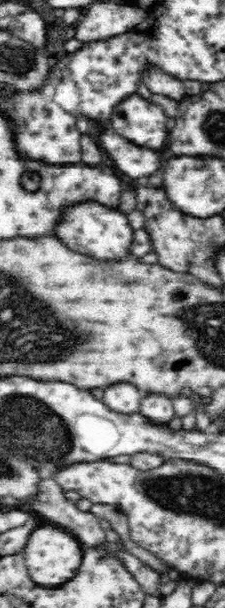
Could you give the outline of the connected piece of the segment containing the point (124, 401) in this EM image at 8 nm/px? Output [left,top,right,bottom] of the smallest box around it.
[102,381,145,412]

